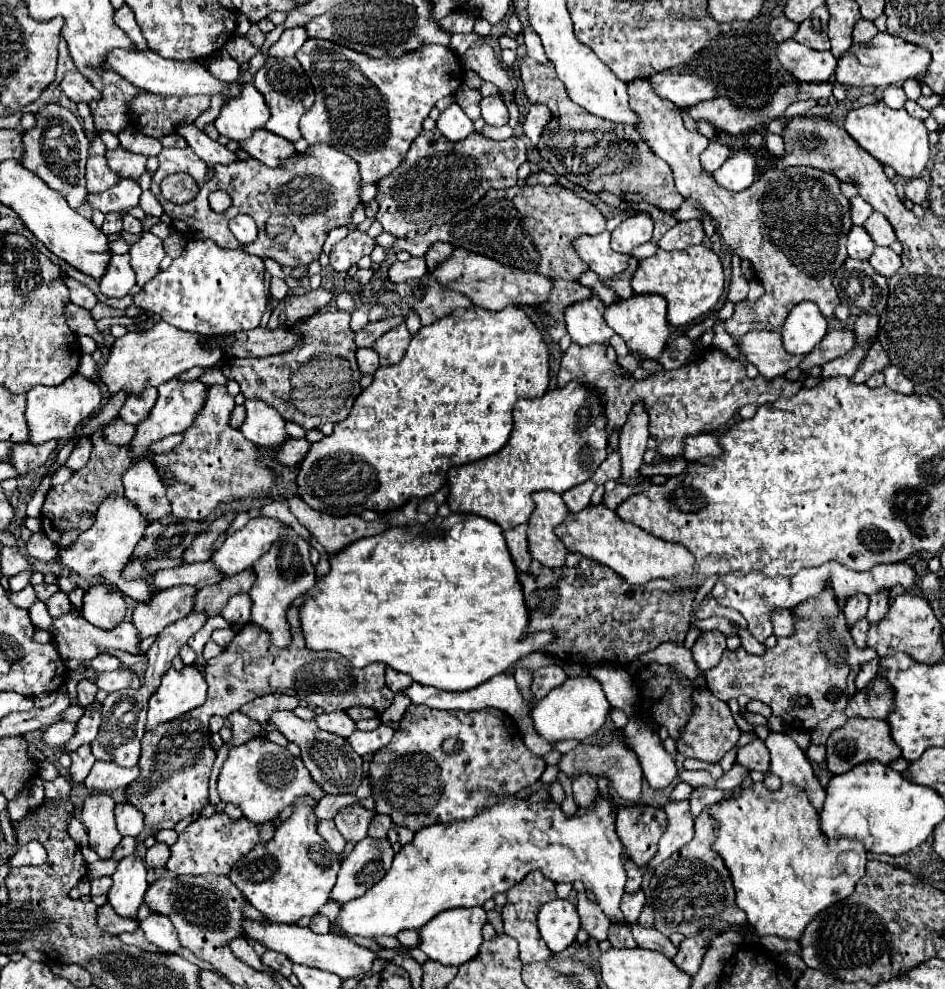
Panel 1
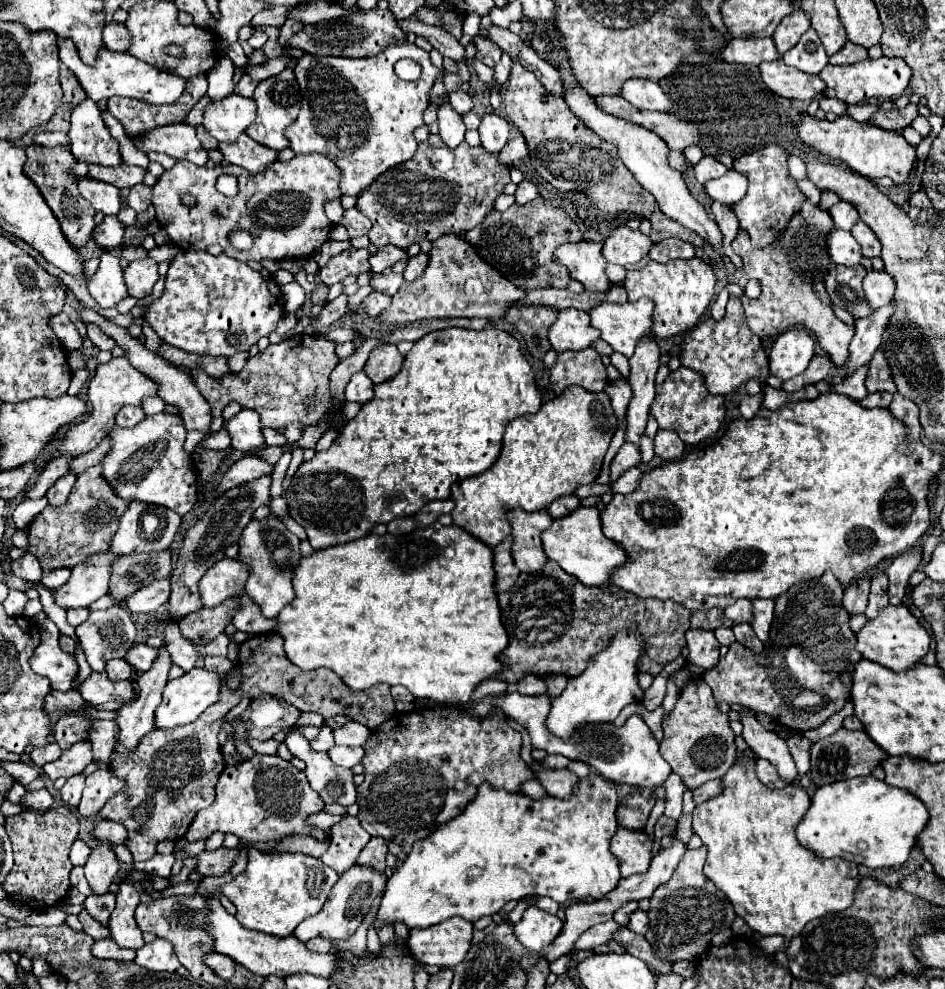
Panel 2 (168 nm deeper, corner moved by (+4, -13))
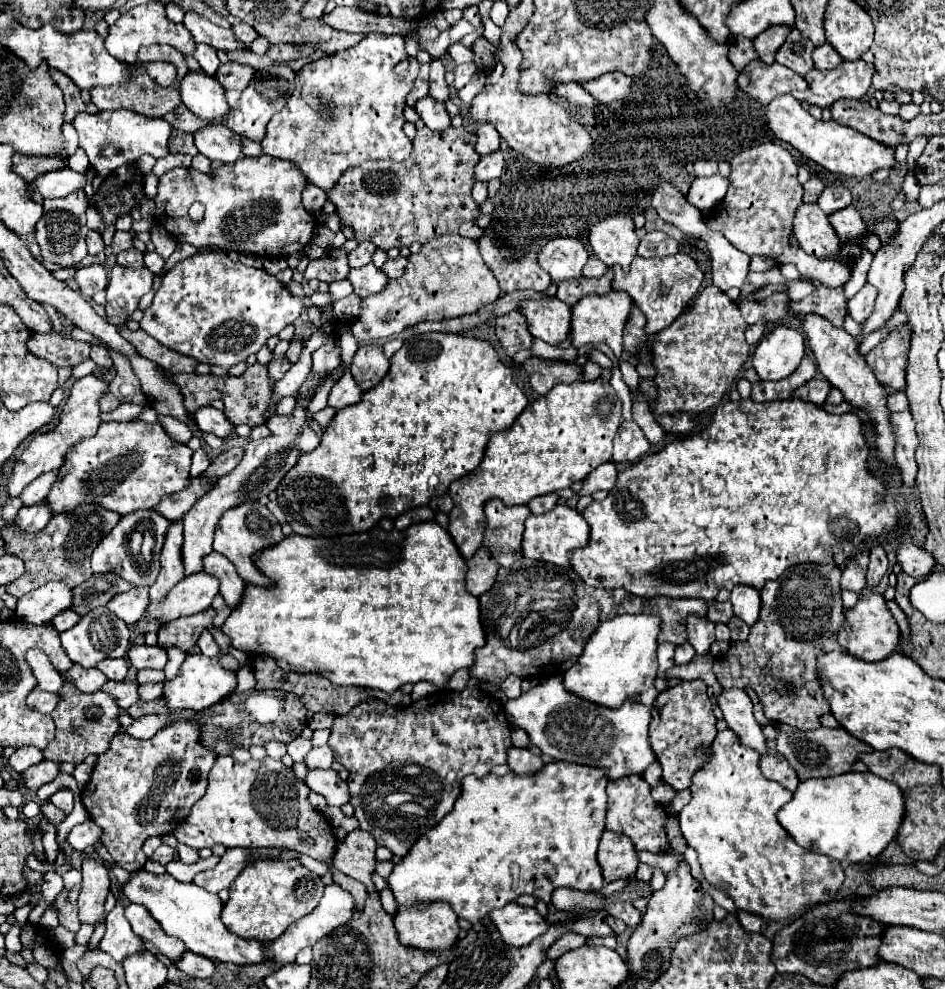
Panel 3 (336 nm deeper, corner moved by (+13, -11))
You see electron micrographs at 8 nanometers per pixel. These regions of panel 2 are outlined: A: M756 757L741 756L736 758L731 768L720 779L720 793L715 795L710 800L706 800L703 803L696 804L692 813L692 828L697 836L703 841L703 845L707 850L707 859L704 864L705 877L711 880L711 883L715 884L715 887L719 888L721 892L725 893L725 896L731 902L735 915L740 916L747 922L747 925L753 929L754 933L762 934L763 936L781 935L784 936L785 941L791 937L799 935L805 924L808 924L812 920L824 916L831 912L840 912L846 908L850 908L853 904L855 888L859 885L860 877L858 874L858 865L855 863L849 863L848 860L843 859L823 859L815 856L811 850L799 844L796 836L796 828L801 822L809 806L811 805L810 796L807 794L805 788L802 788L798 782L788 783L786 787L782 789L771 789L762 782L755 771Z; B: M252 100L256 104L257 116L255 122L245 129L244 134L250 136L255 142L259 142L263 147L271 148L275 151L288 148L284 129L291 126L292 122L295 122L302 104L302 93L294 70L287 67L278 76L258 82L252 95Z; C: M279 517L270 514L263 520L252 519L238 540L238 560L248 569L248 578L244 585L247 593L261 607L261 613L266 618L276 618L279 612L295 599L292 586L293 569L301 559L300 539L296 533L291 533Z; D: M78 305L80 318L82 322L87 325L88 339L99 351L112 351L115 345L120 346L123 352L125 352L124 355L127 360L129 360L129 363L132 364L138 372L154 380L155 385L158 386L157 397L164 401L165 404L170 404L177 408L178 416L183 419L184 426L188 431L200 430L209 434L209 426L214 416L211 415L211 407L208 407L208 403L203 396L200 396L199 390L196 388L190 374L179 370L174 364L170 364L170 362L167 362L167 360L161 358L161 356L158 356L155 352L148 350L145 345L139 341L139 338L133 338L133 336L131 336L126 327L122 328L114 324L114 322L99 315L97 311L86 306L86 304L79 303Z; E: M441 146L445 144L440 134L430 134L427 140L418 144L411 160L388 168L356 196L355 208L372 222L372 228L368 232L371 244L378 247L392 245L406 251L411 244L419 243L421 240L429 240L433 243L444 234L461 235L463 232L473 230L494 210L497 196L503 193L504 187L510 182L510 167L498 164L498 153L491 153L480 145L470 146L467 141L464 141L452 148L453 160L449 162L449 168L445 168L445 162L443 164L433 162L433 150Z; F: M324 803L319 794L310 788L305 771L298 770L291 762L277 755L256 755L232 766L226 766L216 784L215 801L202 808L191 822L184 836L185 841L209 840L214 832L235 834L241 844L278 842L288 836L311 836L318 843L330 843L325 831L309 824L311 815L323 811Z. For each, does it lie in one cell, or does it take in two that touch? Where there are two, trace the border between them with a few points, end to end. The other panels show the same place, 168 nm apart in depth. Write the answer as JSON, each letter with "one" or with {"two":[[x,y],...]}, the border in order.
{"A":"one","B":"one","C":"one","D":{"two":[[87,325],[97,326],[116,344]]},"E":"one","F":"one"}

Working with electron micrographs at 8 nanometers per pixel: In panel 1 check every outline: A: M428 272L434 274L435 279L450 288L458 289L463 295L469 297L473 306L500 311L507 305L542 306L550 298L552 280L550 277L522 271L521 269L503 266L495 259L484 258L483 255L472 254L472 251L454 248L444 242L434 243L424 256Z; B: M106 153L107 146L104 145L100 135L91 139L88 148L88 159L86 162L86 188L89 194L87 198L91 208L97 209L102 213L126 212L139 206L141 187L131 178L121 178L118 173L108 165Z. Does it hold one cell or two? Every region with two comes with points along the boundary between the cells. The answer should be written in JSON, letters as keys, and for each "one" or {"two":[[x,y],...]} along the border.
{"A":{"two":[[454,248],[450,256],[432,272]]},"B":{"two":[[122,178],[109,189],[89,195]]}}

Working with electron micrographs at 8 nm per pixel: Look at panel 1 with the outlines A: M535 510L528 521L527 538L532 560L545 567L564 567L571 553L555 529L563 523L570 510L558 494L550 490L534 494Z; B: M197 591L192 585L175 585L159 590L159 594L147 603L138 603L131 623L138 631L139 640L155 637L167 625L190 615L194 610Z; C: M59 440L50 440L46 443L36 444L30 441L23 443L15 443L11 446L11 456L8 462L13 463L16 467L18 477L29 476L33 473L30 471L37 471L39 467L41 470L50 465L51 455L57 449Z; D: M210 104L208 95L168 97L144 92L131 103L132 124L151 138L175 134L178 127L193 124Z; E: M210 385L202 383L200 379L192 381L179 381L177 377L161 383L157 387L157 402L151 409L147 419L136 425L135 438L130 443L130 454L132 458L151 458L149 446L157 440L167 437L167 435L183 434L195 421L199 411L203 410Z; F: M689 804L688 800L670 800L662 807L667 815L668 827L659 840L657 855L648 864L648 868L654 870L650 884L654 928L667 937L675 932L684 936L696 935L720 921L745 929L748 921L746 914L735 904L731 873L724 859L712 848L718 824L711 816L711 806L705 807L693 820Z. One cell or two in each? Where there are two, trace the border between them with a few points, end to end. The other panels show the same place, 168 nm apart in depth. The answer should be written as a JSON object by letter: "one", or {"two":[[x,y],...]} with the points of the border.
{"A":"one","B":"one","C":"one","D":"one","E":"one","F":{"two":[[694,820],[693,836],[653,869]]}}

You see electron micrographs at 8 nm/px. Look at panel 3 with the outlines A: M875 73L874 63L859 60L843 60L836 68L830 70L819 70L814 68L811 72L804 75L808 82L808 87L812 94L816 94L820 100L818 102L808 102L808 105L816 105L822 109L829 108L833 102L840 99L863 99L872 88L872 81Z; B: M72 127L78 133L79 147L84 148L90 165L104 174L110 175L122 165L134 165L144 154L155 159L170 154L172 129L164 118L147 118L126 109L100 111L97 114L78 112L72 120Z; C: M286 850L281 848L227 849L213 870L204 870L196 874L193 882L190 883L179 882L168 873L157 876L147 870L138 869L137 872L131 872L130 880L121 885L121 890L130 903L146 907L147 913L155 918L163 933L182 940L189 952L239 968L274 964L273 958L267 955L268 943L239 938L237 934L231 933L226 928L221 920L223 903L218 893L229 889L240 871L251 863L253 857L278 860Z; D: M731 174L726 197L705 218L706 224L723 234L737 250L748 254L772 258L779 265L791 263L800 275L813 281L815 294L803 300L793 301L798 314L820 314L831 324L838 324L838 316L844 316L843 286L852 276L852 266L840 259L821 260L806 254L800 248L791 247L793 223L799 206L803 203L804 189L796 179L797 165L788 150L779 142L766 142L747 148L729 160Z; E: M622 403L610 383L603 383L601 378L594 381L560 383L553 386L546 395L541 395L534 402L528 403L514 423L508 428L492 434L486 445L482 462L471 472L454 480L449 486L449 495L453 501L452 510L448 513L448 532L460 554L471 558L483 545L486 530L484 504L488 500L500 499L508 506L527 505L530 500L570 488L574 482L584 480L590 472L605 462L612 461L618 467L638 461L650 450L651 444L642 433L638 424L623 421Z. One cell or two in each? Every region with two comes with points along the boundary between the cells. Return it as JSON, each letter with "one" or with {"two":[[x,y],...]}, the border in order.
{"A":"one","B":"one","C":{"two":[[192,883],[205,889],[217,894]]},"D":{"two":[[813,281],[816,280],[822,286],[829,288],[842,287]]},"E":{"two":[[623,421],[612,440],[611,460]]}}

